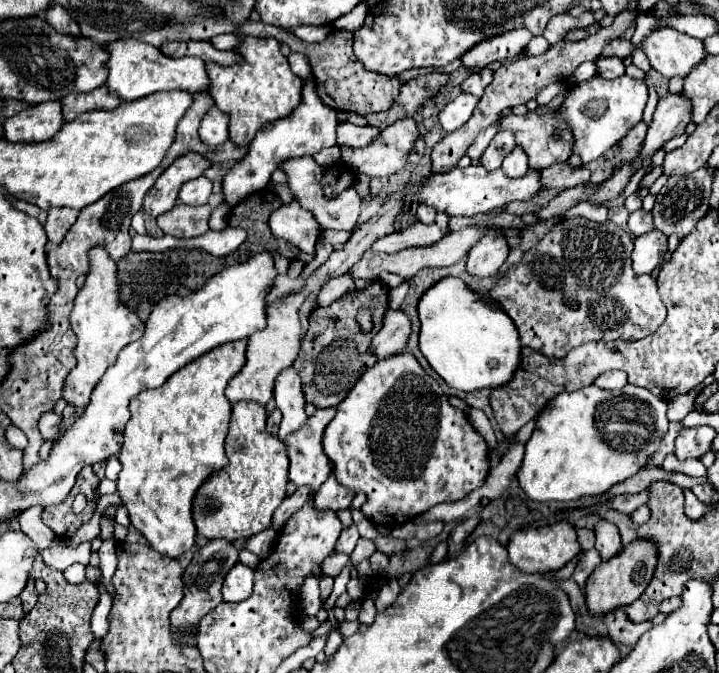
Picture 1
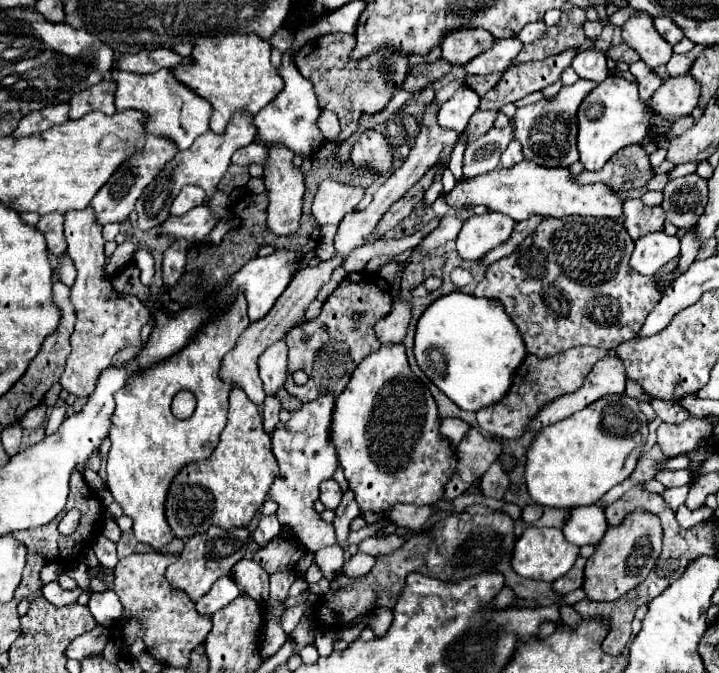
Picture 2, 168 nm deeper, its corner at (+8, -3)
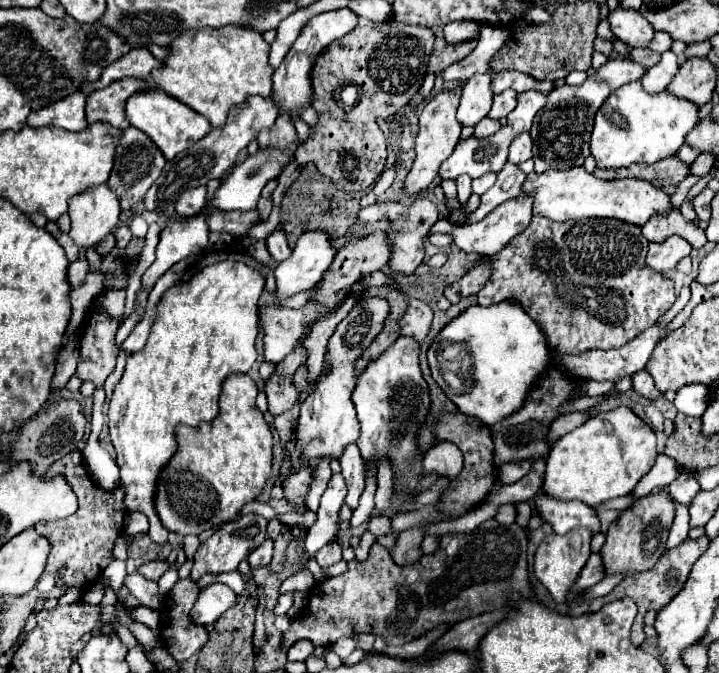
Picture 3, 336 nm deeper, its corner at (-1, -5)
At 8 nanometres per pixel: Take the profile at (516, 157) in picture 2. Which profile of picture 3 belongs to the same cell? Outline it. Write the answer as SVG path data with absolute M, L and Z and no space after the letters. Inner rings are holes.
M522 132L512 140L508 160L520 164L520 162L524 162L528 158L532 158L532 140L530 140L530 132Z

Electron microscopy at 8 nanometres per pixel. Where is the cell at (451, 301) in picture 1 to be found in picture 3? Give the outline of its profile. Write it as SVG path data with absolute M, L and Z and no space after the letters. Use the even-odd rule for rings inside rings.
M504 300L492 306L470 306L454 318L432 342L428 362L434 380L462 414L472 414L492 426L518 412L532 384L548 370L552 350L538 324L516 302ZM444 374L460 378L462 388L452 388Z

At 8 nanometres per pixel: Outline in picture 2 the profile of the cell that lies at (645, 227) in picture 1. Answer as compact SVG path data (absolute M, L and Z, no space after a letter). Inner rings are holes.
M639 198L637 200L627 200L623 204L623 218L625 218L625 228L633 240L639 240L641 236L649 232L663 230L663 212L659 212L659 206L645 206Z

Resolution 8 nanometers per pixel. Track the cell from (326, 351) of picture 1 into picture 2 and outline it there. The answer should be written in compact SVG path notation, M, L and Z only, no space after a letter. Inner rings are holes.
M375 272L349 274L339 284L339 288L325 300L321 314L315 320L307 320L287 334L285 342L289 346L289 378L285 390L291 396L297 396L301 402L309 402L325 394L339 396L347 386L355 368L361 364L361 360L381 346L379 340L375 338L373 326L379 318L387 316L391 304L393 304L391 286L387 284L385 278L381 278ZM355 310L363 314L359 322L351 320L351 314ZM303 336L309 336L311 340L303 342ZM299 368L303 368L305 374L309 376L309 382L303 386L297 386L291 376Z

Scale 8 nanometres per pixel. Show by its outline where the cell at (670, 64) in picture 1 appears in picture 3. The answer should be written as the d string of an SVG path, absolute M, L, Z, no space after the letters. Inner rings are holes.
M618 6L608 14L608 22L614 38L632 48L644 48L652 40L652 26L648 26L648 22L644 22L636 10L624 10Z

